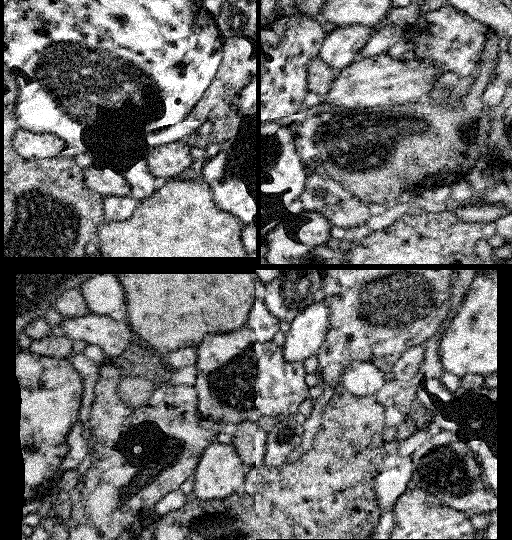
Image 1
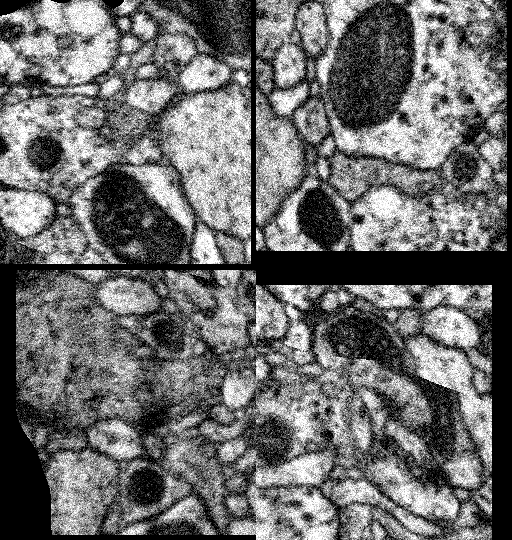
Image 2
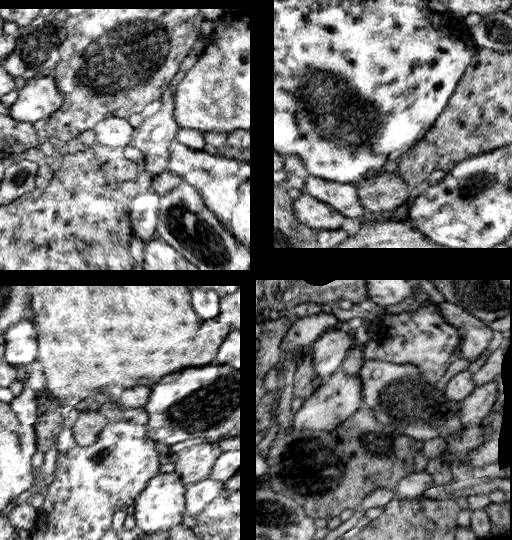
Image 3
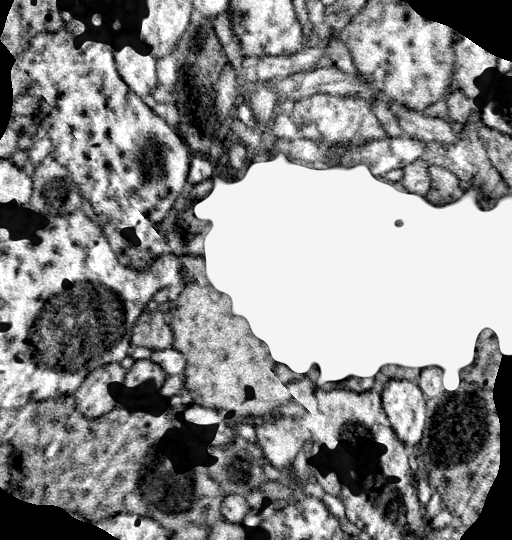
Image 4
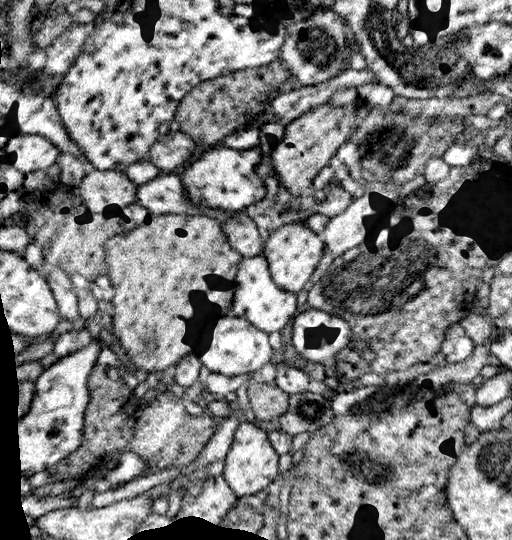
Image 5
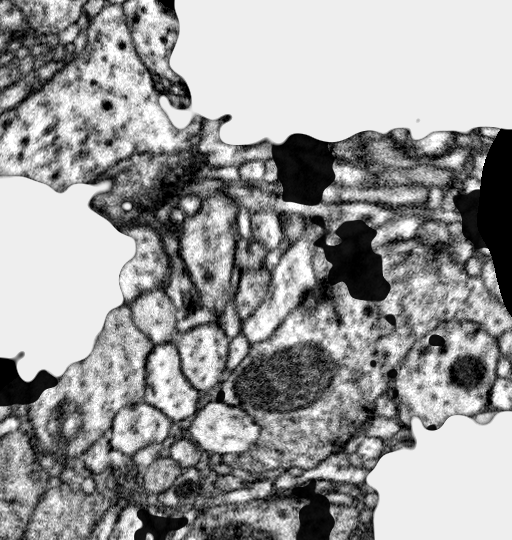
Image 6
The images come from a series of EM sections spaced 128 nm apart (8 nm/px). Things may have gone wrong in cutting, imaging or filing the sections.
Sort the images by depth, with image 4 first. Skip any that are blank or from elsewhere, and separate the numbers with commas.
4, 2, 1, 3, 5, 6

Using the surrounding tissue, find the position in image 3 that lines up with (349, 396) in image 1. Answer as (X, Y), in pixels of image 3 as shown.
(92, 142)

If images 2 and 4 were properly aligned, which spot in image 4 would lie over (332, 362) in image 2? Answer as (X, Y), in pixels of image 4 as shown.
(252, 156)

